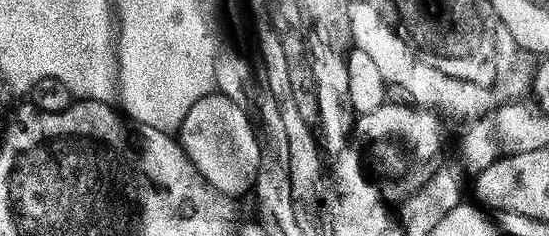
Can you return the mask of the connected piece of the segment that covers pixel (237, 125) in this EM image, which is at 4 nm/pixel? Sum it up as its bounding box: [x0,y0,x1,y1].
[179,91,263,199]

